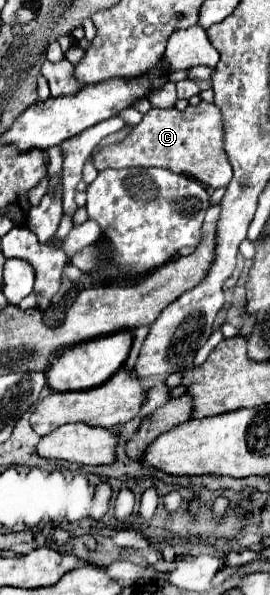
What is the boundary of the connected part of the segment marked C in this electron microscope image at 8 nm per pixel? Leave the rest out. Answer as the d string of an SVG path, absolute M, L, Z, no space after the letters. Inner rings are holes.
M201 101L195 107L189 105L185 111L179 111L175 107L173 109L157 109L157 107L153 107L151 111L147 111L143 115L141 123L131 127L129 135L123 141L101 147L99 151L95 151L91 155L91 159L93 159L93 165L95 165L97 171L103 171L107 167L113 167L113 169L121 169L121 167L163 167L163 169L169 169L173 173L191 175L209 189L227 187L227 183L231 181L231 165L229 165L227 155L223 151L221 115L219 115L219 109L213 103L205 103L205 101Z

